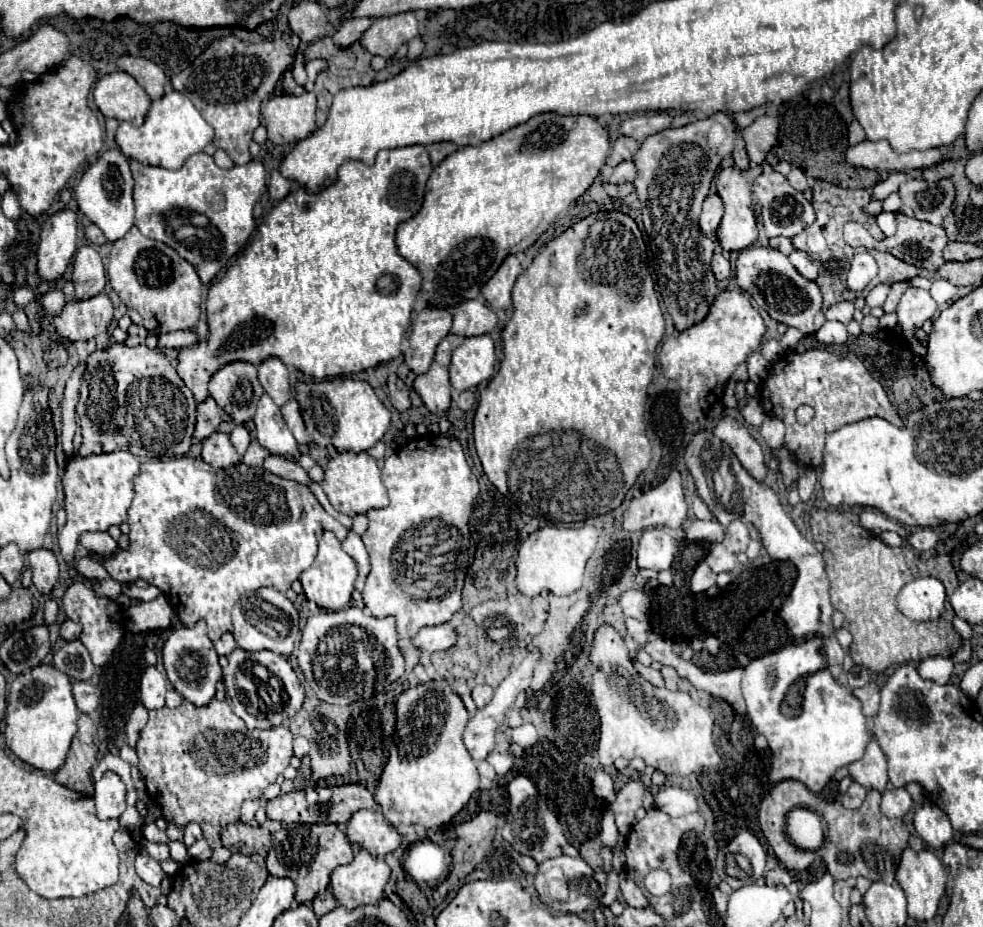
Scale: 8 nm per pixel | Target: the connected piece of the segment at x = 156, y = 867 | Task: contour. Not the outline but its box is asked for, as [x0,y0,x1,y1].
[135,853,167,887]

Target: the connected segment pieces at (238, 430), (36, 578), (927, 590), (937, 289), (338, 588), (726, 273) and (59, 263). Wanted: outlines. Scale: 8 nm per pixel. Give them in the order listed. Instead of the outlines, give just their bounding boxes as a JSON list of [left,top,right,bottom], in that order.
[[229,425,251,455],[27,549,59,597],[897,577,945,621],[931,279,957,305],[299,531,357,611],[711,253,731,281],[37,209,77,279]]

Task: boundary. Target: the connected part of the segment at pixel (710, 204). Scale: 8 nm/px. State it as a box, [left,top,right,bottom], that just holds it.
[699,195,723,235]

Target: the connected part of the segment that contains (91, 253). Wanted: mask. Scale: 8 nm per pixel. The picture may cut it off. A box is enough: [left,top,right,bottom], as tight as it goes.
[73,245,107,299]

